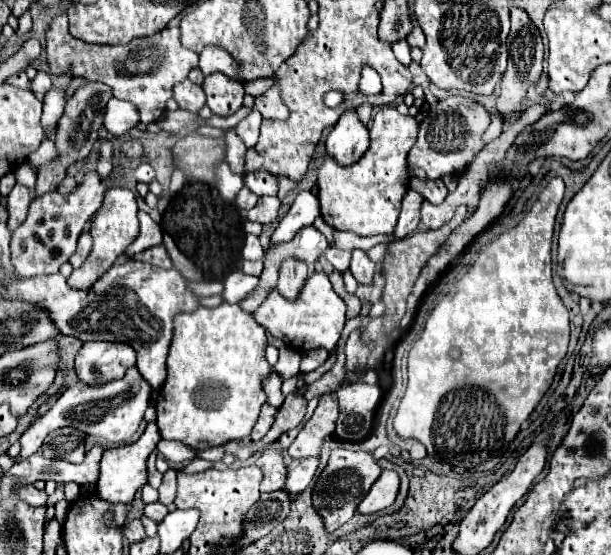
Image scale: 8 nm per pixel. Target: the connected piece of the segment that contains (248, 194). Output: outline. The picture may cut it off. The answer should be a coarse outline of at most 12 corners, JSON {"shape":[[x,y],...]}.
{"shape":[[243,187],[237,205],[249,211],[257,203],[257,195]]}

